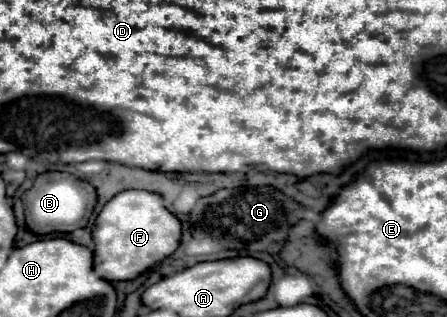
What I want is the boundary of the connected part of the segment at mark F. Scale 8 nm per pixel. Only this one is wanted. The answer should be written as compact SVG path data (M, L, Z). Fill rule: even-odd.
M126 190L116 194L100 212L96 218L94 230L94 272L100 278L106 278L110 282L120 282L120 280L134 280L142 272L158 266L164 258L172 256L176 248L180 246L182 240L182 222L172 214L172 210L164 204L164 198L154 192L144 192L144 190Z

